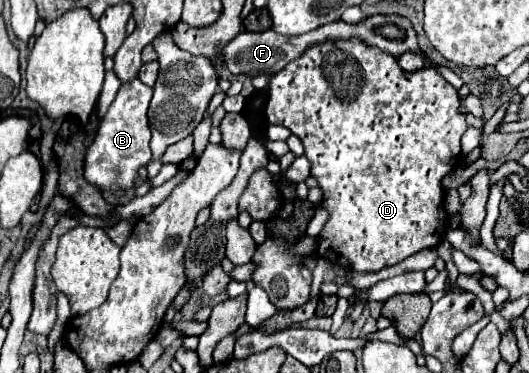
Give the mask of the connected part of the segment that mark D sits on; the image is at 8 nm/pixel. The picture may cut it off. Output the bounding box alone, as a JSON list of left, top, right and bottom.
[262,38,468,272]

